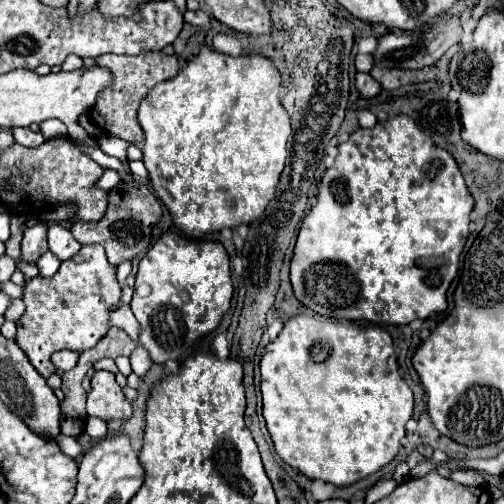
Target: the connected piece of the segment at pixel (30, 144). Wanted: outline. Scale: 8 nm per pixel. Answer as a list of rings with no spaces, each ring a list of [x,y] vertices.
[[[13,128],[15,142],[25,148],[37,148],[41,142],[45,142],[41,132],[31,132],[29,128]]]

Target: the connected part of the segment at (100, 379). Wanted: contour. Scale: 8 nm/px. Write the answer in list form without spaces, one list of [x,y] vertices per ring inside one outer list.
[[[95,372],[91,378],[91,392],[87,394],[87,414],[93,418],[127,420],[133,410],[125,410],[125,396],[115,382],[113,372]]]

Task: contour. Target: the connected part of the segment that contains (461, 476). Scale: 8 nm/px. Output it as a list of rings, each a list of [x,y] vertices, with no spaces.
[[[461,468],[461,470],[455,470],[455,472],[451,474],[451,478],[453,478],[455,482],[459,482],[459,484],[465,484],[465,486],[479,486],[479,488],[485,486],[485,478],[483,478],[483,474],[477,472],[477,470]]]

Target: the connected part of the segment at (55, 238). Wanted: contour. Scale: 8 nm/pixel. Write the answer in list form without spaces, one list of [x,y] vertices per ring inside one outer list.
[[[53,224],[49,226],[49,250],[59,258],[59,260],[69,260],[79,252],[81,244],[73,238],[71,230],[63,224]]]

